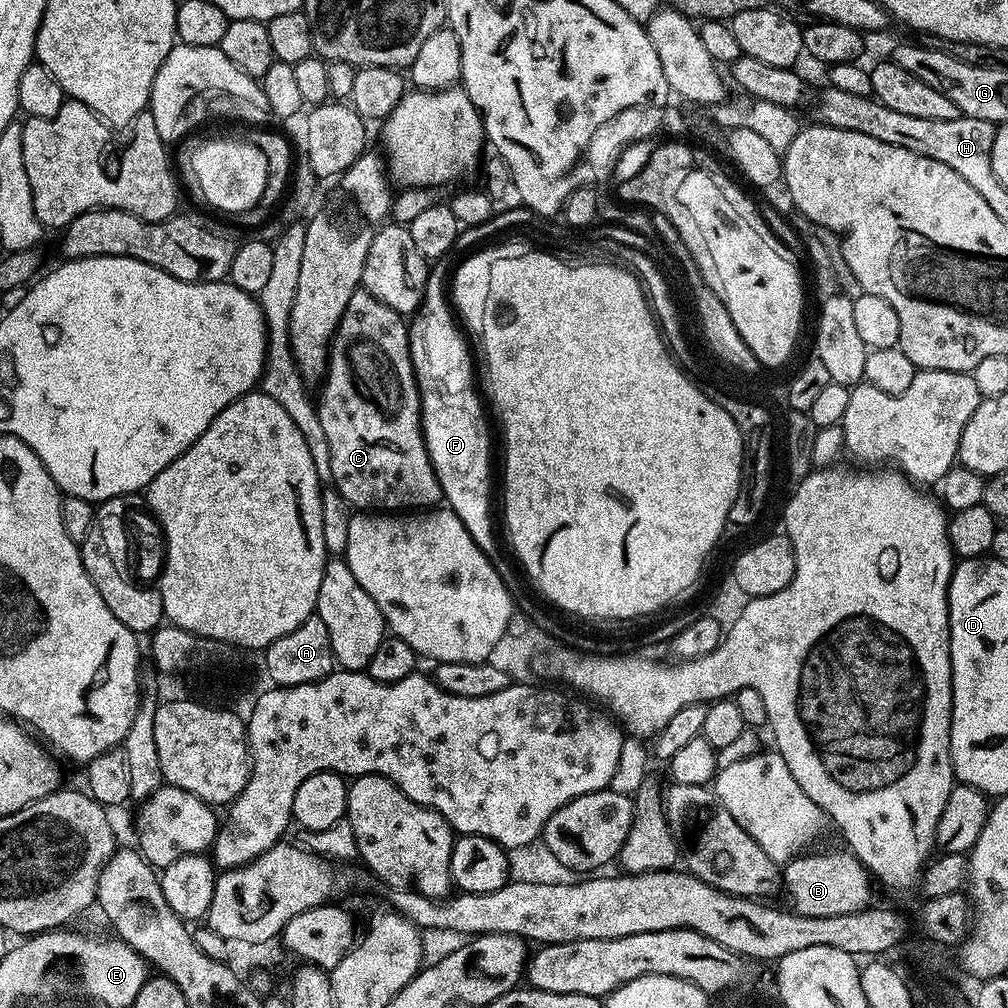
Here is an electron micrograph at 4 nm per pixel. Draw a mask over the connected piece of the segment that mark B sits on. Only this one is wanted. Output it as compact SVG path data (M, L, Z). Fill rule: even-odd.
M847 850L820 852L817 856L801 854L783 865L783 891L788 891L791 911L814 918L854 914L869 907L872 900L873 877L857 856Z

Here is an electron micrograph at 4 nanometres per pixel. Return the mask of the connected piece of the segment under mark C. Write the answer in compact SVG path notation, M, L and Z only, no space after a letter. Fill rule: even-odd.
M358 290L353 294L332 337L328 372L318 391L320 400L318 396L315 401L316 413L326 433L326 442L330 442L331 483L353 509L371 510L376 514L404 514L409 510L431 510L441 503L440 483L424 445L420 390L412 369L405 317L366 291Z

